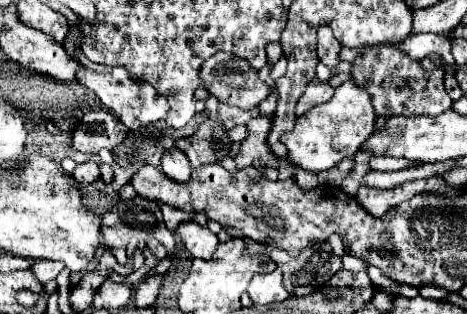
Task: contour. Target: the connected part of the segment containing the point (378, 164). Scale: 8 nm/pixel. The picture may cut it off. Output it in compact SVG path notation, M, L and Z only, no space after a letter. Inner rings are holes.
M372 157L369 161L369 164L373 170L390 172L390 171L399 171L401 169L422 165L423 162L419 161L409 161L405 158L393 158L393 157Z

